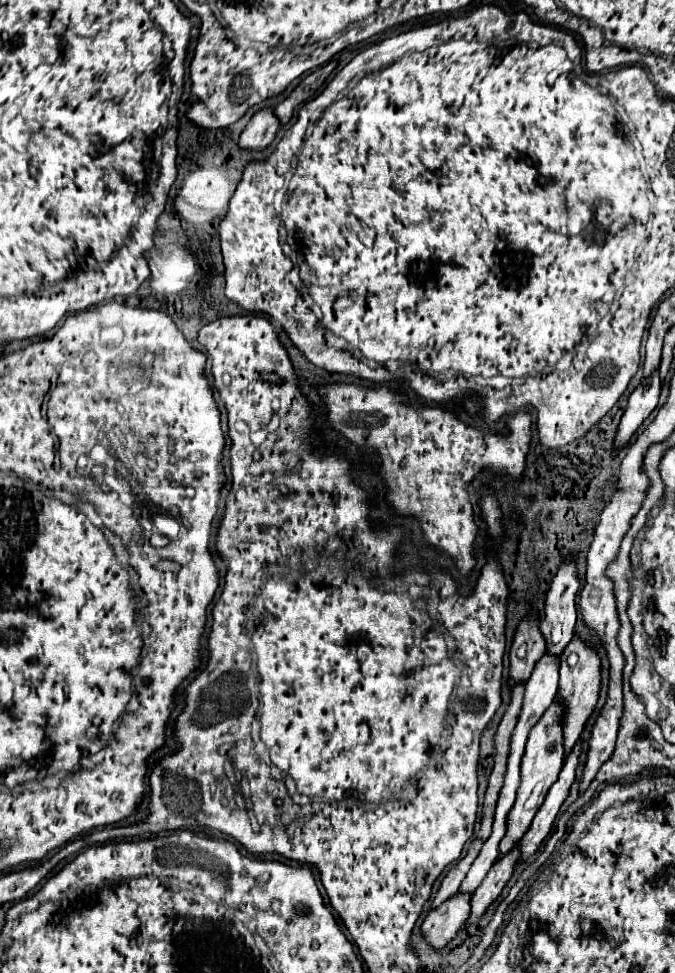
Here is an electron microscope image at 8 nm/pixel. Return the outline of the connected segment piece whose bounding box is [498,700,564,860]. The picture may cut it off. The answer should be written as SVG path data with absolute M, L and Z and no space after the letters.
M558 700L544 712L542 720L532 728L530 736L528 736L528 742L526 742L526 752L522 756L522 766L520 766L520 776L522 776L522 782L520 782L520 788L518 788L518 794L516 794L516 802L512 806L512 810L508 812L508 818L506 818L506 836L502 838L500 842L500 854L498 854L498 860L502 856L506 856L518 842L520 838L528 832L538 808L542 806L550 786L556 782L558 774L560 774L560 768L562 768L562 760L564 760L564 748L562 748L562 728L558 728Z

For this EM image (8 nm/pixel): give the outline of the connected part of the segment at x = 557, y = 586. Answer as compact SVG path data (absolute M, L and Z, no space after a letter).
M564 562L552 580L552 588L546 596L546 616L540 624L546 650L552 656L560 656L574 636L578 588L580 582L576 578L576 566Z

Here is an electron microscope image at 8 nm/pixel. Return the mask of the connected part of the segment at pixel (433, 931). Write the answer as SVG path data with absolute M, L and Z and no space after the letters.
M456 894L454 898L446 900L440 908L436 908L426 916L424 924L420 926L420 932L426 938L426 942L436 952L440 952L464 926L468 914L470 914L470 896L464 898Z

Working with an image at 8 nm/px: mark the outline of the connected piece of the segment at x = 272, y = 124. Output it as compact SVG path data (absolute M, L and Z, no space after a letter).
M270 108L260 110L252 116L252 120L242 130L238 148L244 152L262 152L272 144L278 128L280 128L280 124L278 124L274 112Z

